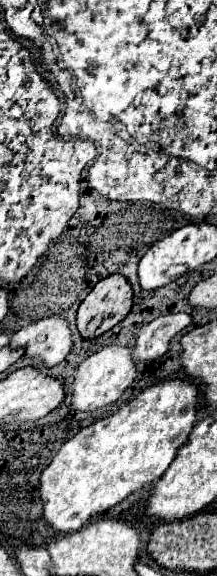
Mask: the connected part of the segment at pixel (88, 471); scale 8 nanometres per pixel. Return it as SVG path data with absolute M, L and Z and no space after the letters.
M165 381L141 391L115 415L109 415L89 427L83 427L75 437L63 443L53 461L41 473L39 491L43 501L43 519L59 533L77 531L97 513L105 513L131 493L159 479L171 465L173 457L177 455L177 449L187 441L187 435L191 433L191 427L195 423L197 403L197 389L191 381Z

